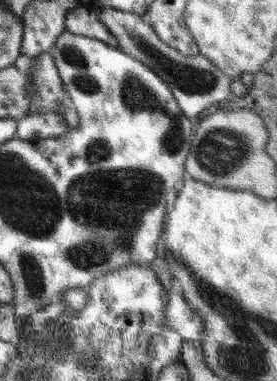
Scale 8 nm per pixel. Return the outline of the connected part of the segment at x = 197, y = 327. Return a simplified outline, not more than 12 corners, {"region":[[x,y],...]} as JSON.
{"region":[[167,292],[164,323],[185,340],[203,341],[206,320],[185,295]]}

